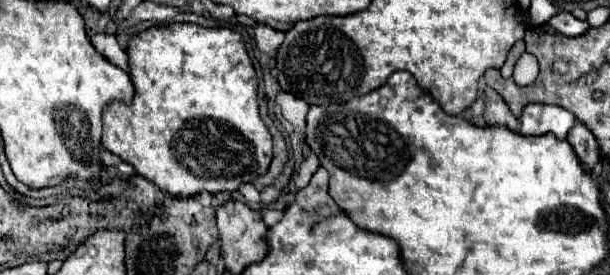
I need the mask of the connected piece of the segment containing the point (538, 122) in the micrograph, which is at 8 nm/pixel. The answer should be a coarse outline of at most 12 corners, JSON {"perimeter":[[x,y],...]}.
{"perimeter":[[531,103],[521,133],[565,139],[575,115],[557,105]]}

